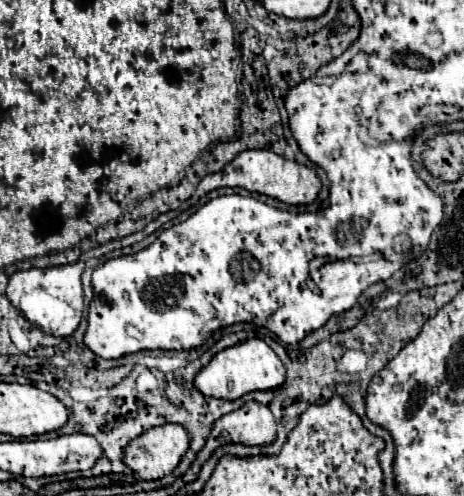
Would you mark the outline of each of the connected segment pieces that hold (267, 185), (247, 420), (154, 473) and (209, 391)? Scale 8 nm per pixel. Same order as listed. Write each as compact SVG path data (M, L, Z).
M244 150L230 164L222 168L222 188L224 186L246 188L250 192L266 194L286 204L310 204L316 200L320 192L320 178L314 172L314 168L278 156L270 150Z
M252 400L252 402L246 402L246 404L240 406L238 410L226 414L226 416L222 416L222 418L218 418L218 420L214 422L212 432L210 432L206 444L204 444L202 452L200 452L200 456L202 456L200 468L202 468L202 464L210 458L210 454L212 454L220 444L224 444L224 442L240 442L240 444L252 444L252 446L256 444L256 446L262 446L262 444L274 442L274 436L276 436L276 422L274 422L272 412L270 412L264 404L260 404L260 402L254 402L254 400Z
M162 424L146 430L124 448L124 464L142 480L170 474L188 448L188 432L180 424Z
M250 338L246 342L240 342L236 346L224 348L196 374L194 386L204 394L212 398L224 398L224 400L236 400L242 394L254 392L254 390L270 390L278 388L284 382L286 370L280 362L280 358L274 354L274 350L260 338Z

